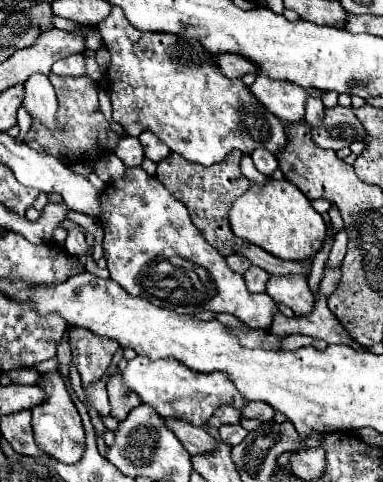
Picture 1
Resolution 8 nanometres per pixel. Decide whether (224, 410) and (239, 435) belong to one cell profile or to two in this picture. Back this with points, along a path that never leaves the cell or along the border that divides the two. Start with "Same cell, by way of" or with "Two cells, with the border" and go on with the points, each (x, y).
Two cells, with the border (219, 430), (223, 425), (239, 424)

